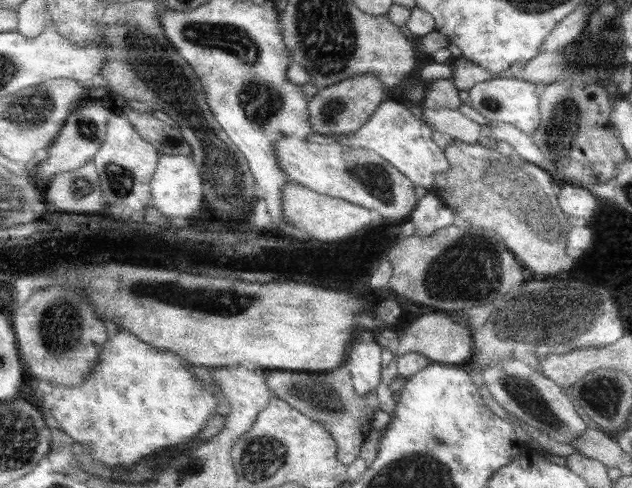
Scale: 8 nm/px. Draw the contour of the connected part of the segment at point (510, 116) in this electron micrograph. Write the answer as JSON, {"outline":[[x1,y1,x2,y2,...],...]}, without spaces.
{"outline":[[494,76,485,82,475,84,468,90,471,98,470,105,480,112,487,120,493,122,505,122,516,126,521,132,532,135,539,126,539,100,535,94,535,85,520,78,499,78]]}

